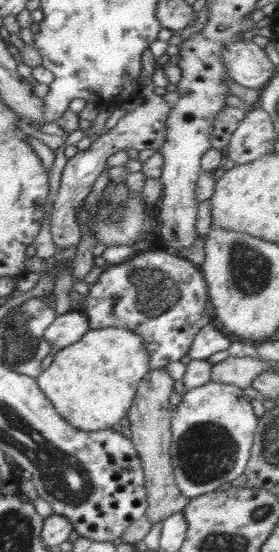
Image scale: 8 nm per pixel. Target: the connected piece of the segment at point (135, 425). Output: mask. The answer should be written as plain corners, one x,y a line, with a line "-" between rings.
163,367
150,370
140,381
136,389
136,397
127,411
129,428
132,432
132,443
140,456
145,477
148,507
145,515
152,524
162,522
174,513
181,512
189,502
176,485
171,464
172,456
170,444
172,441
171,419
173,412
170,409
170,395
174,391
175,381

